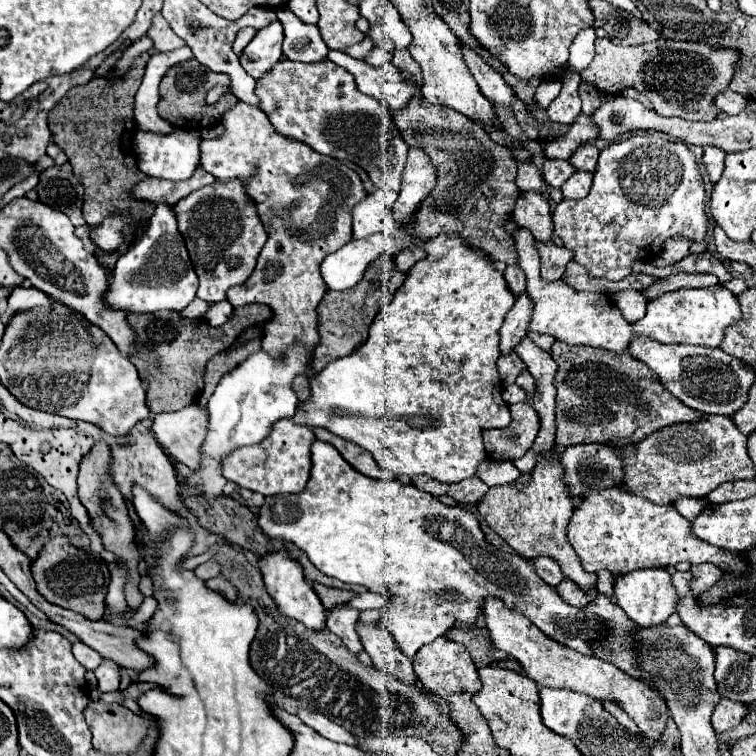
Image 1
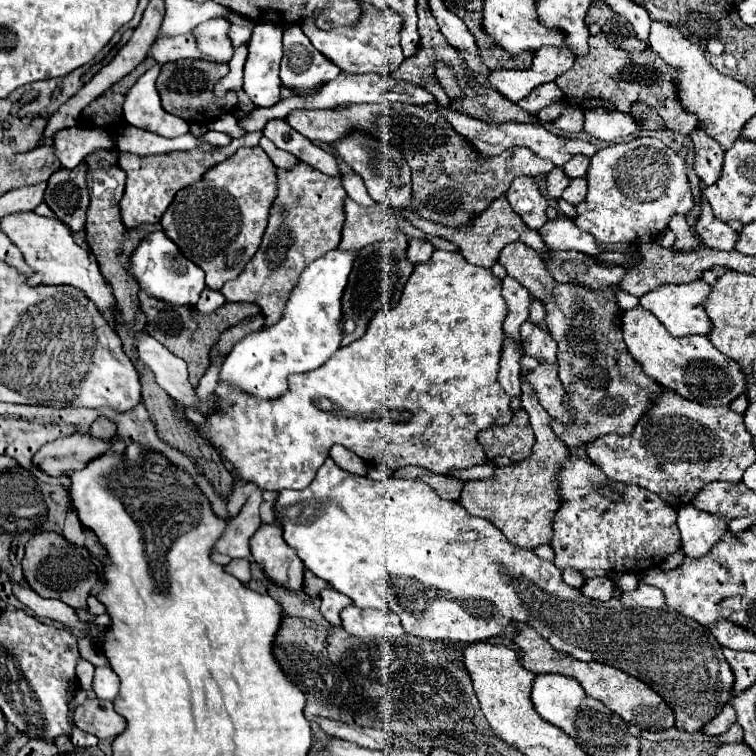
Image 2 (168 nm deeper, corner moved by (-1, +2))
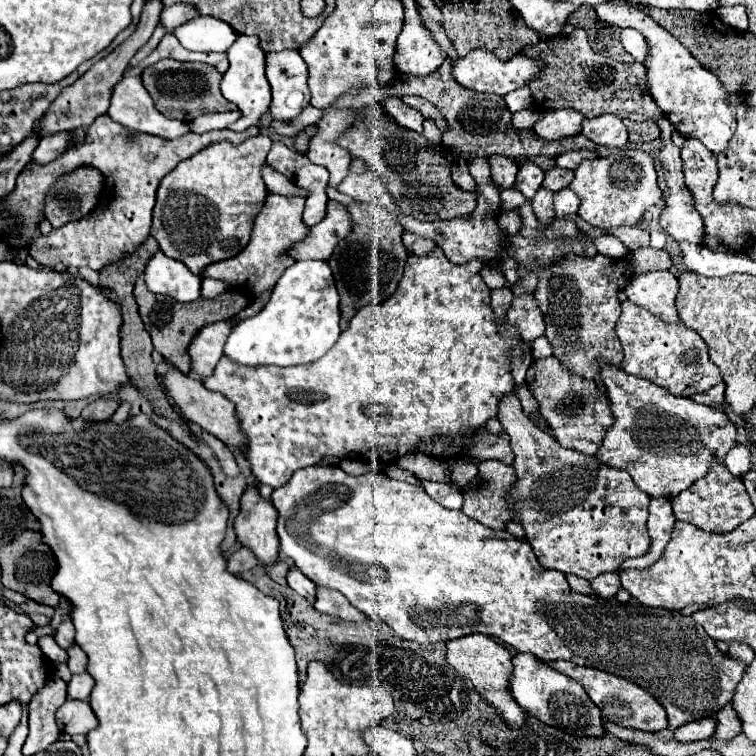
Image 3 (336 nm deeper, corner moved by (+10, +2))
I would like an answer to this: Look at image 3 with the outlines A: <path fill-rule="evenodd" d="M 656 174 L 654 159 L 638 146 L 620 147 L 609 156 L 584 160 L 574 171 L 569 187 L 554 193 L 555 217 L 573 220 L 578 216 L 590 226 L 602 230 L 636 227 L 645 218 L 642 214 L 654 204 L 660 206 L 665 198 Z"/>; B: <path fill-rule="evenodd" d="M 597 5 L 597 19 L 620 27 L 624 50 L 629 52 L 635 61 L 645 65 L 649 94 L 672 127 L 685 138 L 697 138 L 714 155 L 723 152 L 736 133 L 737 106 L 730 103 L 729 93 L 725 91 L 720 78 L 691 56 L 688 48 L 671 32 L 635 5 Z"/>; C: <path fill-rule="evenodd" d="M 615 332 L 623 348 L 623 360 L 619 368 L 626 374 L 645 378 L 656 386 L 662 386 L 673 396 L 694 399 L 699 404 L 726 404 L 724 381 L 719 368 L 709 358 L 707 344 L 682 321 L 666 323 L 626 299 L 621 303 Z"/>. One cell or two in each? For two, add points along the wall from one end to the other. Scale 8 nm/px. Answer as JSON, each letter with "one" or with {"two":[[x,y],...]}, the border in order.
{"A":{"two":[[569,186],[578,199],[576,215]]},"B":{"two":[[621,29],[628,26],[641,33],[647,45],[644,63]]},"C":{"two":[[723,381],[713,385],[703,393],[696,393],[693,398]]}}

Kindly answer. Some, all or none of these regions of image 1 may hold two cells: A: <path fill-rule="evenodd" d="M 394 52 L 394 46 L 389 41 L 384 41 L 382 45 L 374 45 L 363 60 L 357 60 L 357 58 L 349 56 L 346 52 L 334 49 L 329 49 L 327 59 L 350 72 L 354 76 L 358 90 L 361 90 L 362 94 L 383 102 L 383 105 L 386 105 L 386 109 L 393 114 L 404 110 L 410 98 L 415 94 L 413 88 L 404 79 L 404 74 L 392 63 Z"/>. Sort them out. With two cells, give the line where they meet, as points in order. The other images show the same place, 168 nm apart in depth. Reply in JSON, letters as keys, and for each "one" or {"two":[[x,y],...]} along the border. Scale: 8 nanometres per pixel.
{"A":{"two":[[362,60],[376,66],[391,63]]}}

